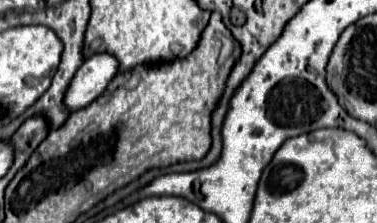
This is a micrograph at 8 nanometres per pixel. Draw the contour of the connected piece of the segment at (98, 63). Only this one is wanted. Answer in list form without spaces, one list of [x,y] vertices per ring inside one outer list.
[[[93,54],[75,72],[65,92],[65,108],[69,112],[81,110],[103,94],[107,84],[117,74],[117,60],[109,54]]]

